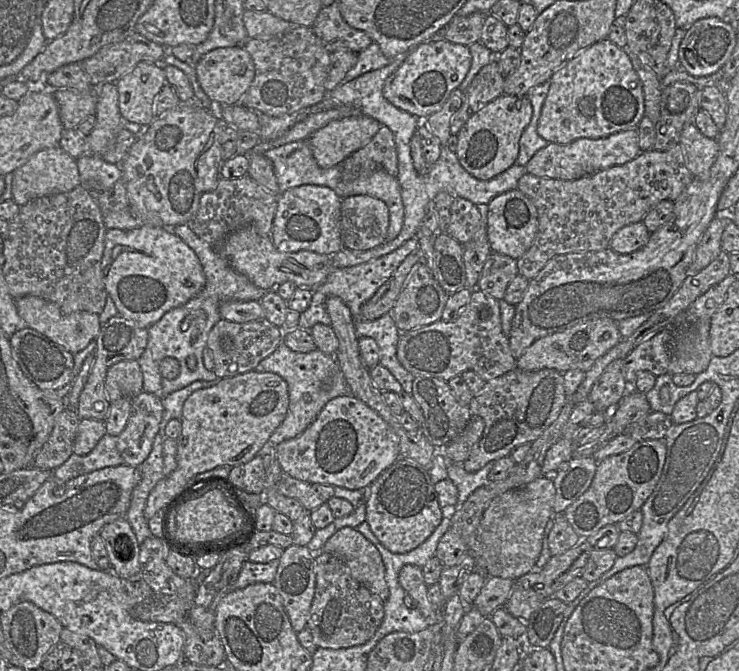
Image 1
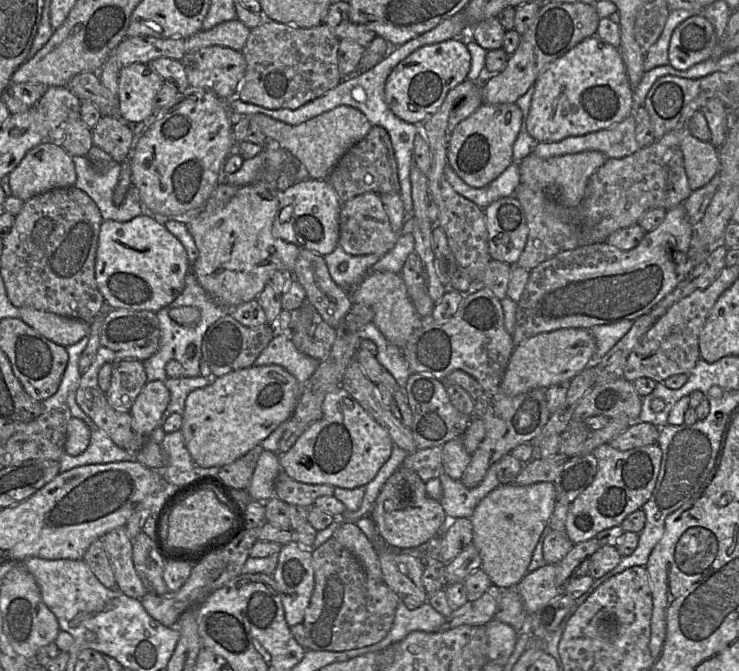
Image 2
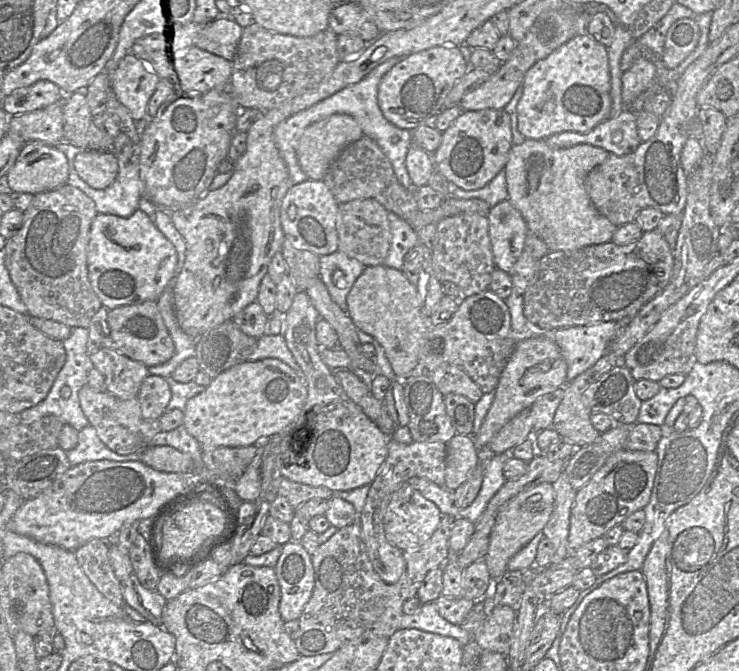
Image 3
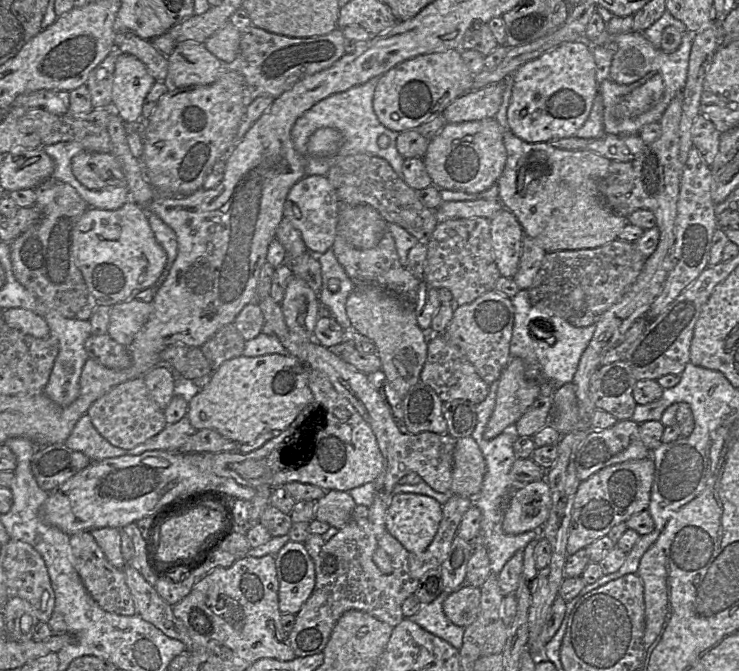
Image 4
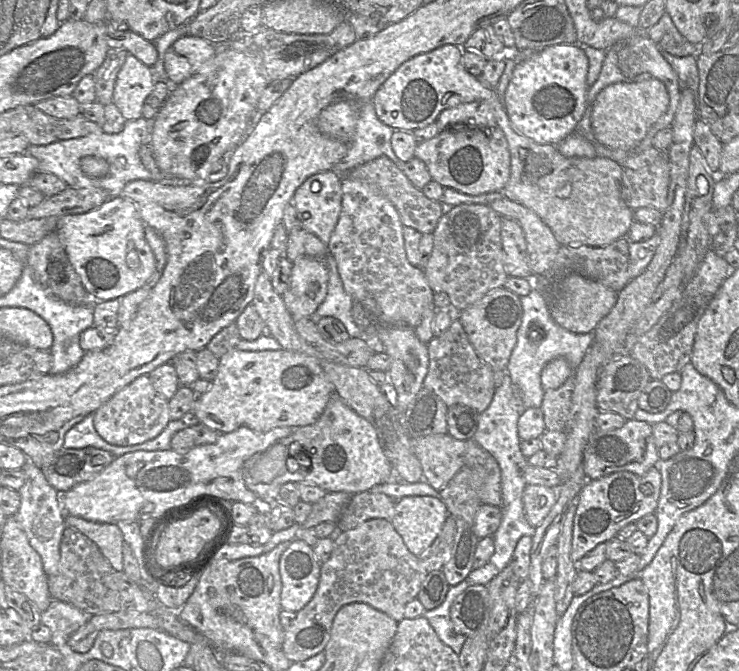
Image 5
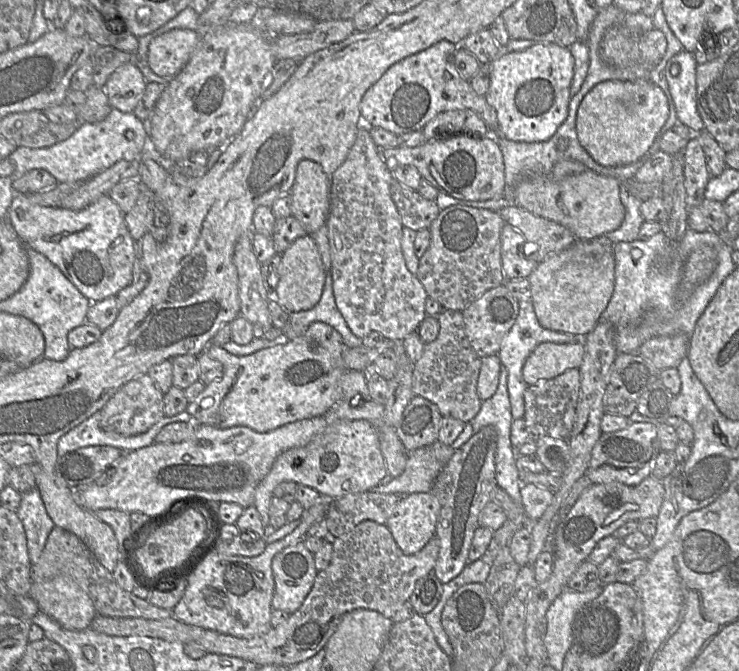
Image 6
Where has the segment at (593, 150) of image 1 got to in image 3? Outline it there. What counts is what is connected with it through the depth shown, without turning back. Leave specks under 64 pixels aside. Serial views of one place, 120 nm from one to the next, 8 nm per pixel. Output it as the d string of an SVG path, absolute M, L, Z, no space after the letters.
M631 109L622 110L616 117L608 117L587 132L565 131L546 139L553 148L567 148L578 144L588 144L602 148L610 155L624 156L632 153L640 145L636 115Z

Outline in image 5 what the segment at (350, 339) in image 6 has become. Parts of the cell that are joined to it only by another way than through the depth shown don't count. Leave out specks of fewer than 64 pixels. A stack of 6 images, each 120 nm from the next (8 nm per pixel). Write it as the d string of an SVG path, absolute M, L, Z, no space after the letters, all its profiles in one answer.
M328 252L325 261L329 273L327 295L311 319L315 322L327 316L336 318L344 325L349 338L363 338L364 332L356 325L352 317L354 301L343 288L335 258Z

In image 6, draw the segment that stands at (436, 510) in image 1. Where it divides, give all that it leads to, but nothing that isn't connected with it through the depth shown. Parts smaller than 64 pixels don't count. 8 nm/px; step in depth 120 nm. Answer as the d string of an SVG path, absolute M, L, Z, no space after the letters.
M431 492L399 497L385 525L402 552L413 555L435 535L439 503Z

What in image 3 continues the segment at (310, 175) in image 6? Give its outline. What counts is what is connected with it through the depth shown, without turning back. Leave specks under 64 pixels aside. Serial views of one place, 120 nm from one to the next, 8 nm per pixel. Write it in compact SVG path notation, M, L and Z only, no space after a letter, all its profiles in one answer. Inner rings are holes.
M307 179L291 185L281 205L280 221L283 231L299 249L309 250L318 256L331 254L338 250L337 215L339 203L326 185L324 179ZM295 204L297 214L290 218L288 208Z

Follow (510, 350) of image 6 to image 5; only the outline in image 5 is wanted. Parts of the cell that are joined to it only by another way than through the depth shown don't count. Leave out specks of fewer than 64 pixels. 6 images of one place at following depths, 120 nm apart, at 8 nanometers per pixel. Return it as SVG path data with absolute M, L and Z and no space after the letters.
M535 288L527 296L520 297L520 302L522 319L506 373L509 374L512 384L518 389L518 395L521 397L525 409L540 408L545 392L541 384L541 372L545 365L553 359L561 357L575 372L593 342L593 332L575 334L559 326L550 314L547 301Z

